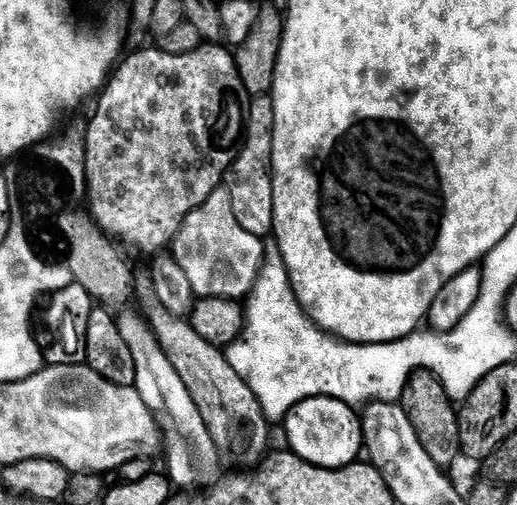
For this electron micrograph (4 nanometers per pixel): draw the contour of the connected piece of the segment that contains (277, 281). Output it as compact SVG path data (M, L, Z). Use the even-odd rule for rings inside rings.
M264 241L257 242L255 271L250 281L242 309L242 330L236 340L226 347L226 360L247 383L261 409L262 417L277 423L291 408L309 397L322 395L321 382L326 382L326 393L350 406L368 405L374 401L390 403L389 388L393 376L381 368L381 352L389 352L391 343L352 344L332 337L316 325L298 303L288 280L288 273L280 261L265 263L268 256ZM369 356L369 360L361 360ZM361 380L373 380L377 392L365 392Z

